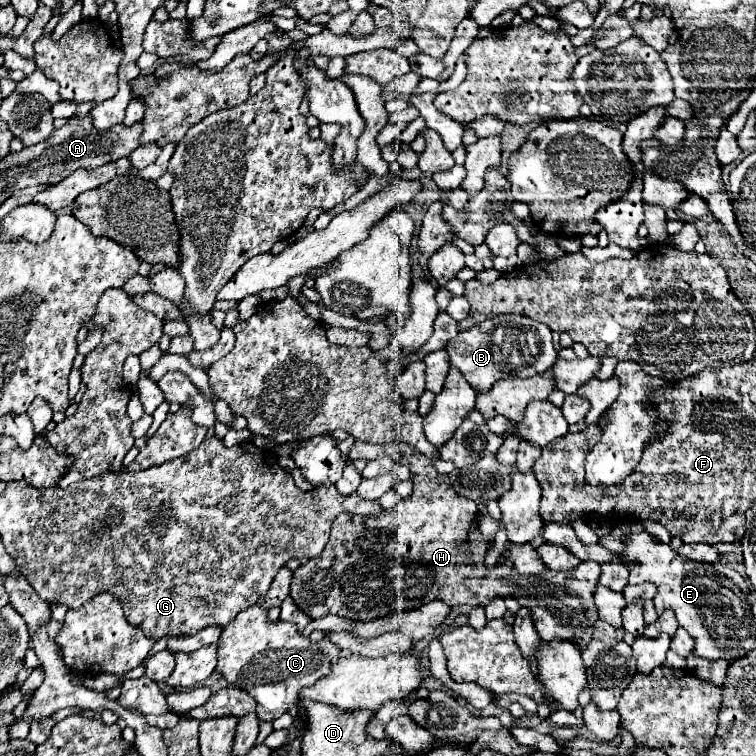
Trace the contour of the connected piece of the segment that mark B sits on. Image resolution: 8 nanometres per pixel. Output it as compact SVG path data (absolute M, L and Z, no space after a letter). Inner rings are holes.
M499 315L489 321L459 331L455 339L447 343L451 365L457 367L463 377L479 391L491 391L493 383L505 377L531 377L543 373L557 361L557 351L551 341L551 329L527 315Z

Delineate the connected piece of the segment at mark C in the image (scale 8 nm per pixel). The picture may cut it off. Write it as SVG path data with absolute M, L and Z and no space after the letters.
M261 605L241 611L235 621L223 629L217 645L217 671L231 685L247 691L257 701L257 717L261 721L273 721L285 711L291 711L299 689L327 677L331 667L341 659L341 649L329 639L329 635L313 643L299 635L293 623L269 621L267 611Z

